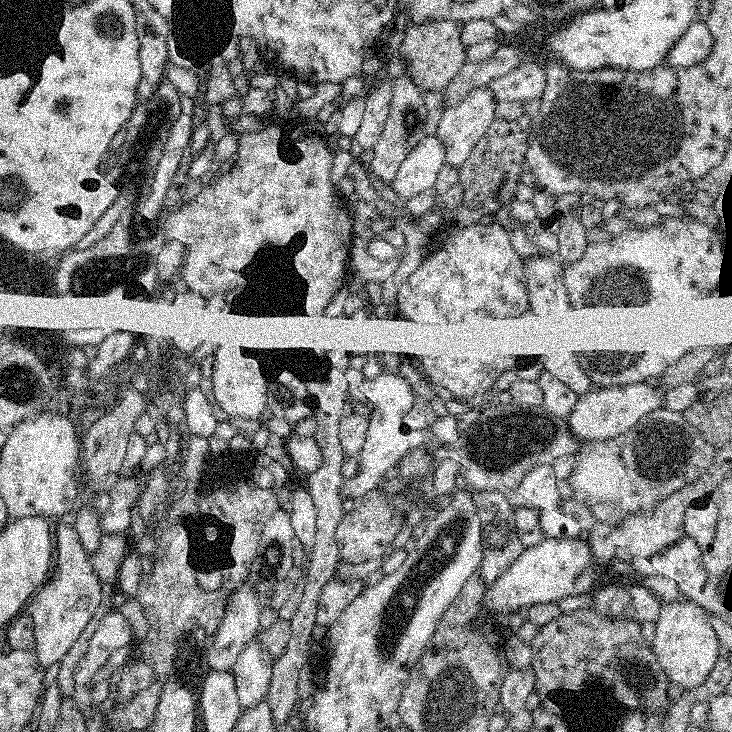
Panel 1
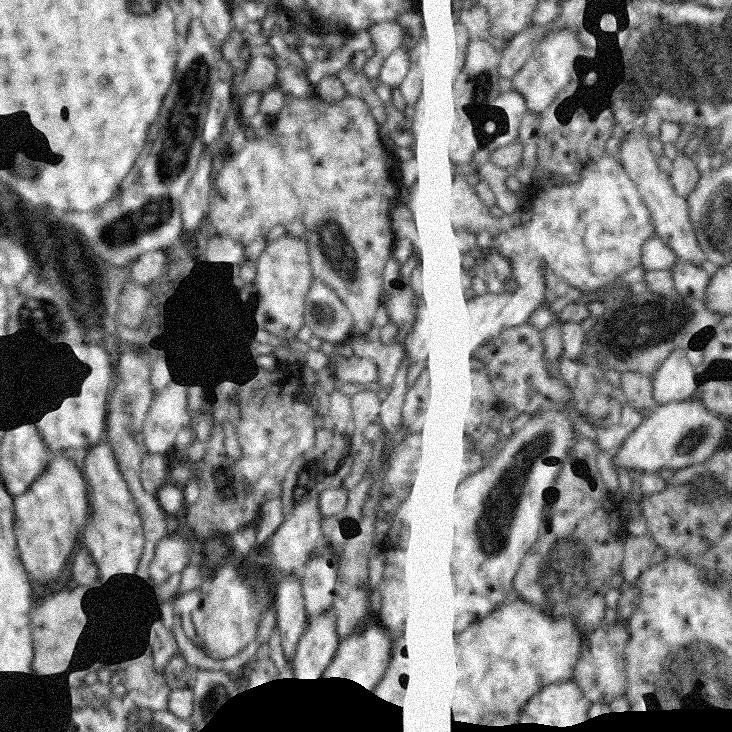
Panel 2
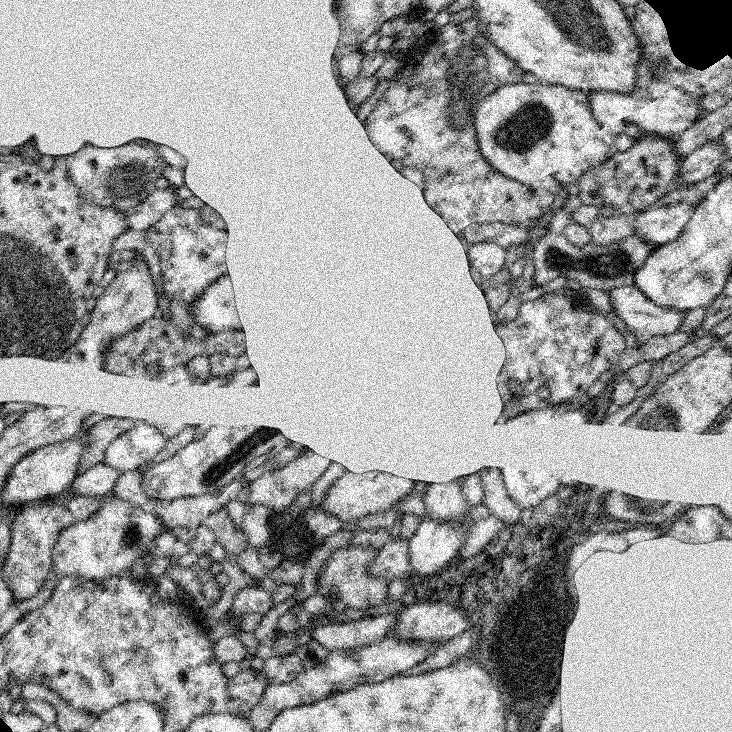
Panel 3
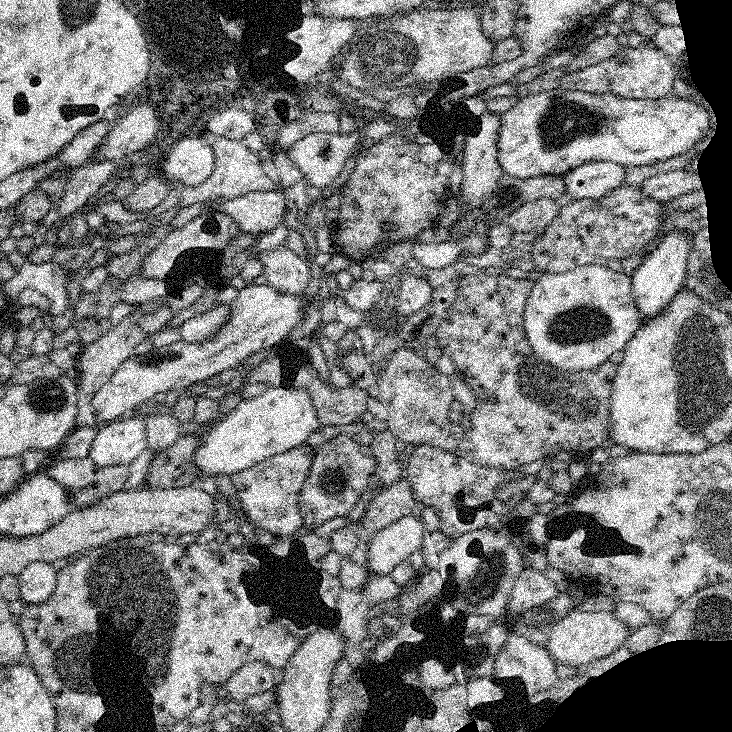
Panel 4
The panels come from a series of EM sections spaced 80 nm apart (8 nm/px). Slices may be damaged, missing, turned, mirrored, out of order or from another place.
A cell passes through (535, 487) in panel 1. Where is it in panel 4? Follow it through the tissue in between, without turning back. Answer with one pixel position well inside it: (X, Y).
(395, 545)

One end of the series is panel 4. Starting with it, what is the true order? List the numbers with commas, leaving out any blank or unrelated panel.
4, 3, 2, 1

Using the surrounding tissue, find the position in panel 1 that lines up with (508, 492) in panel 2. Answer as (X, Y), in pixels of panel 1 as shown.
(401, 611)

